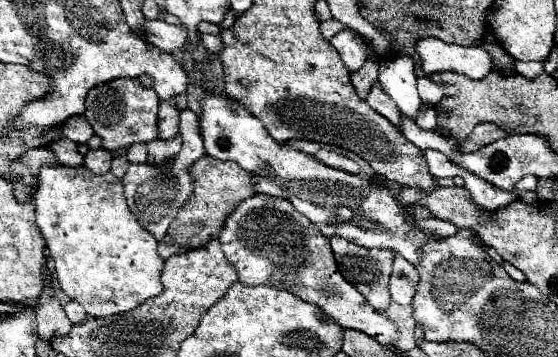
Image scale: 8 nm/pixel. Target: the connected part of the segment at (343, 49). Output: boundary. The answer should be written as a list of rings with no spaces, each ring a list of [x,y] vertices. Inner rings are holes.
[[[354,30],[338,32],[330,43],[340,54],[342,61],[349,71],[358,71],[368,59],[368,48],[364,40]]]

